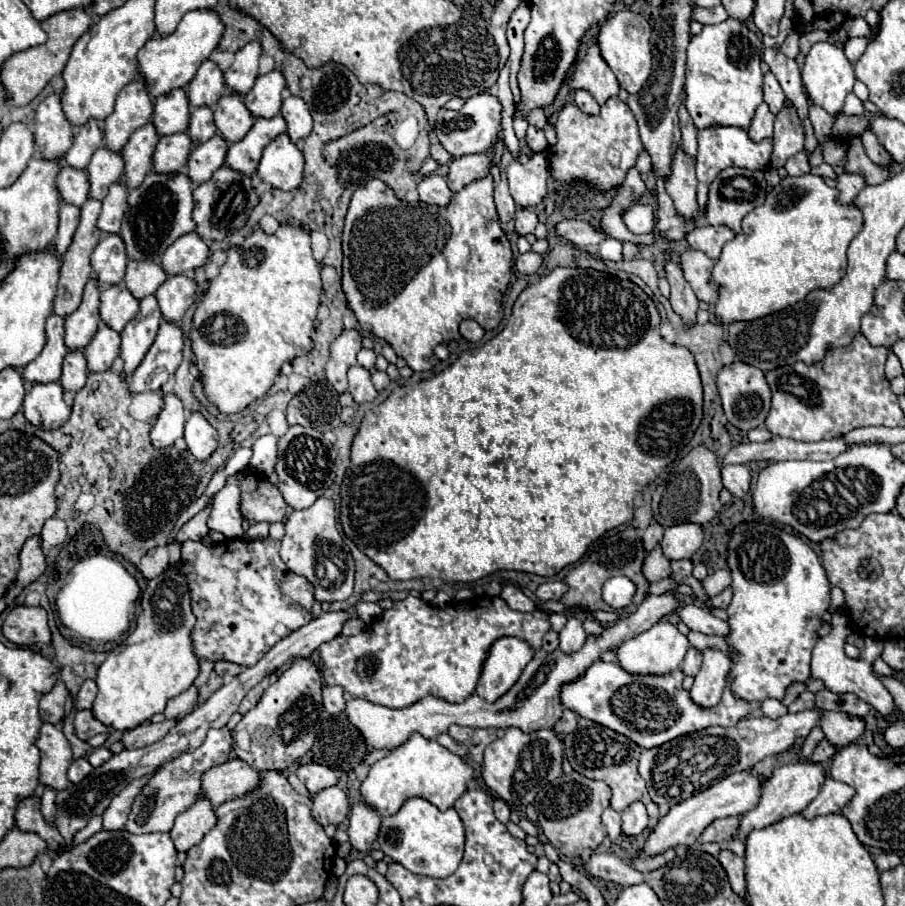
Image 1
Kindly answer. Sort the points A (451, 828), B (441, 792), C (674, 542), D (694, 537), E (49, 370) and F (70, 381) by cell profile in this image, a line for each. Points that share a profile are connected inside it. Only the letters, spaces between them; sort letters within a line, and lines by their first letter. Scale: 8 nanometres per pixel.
A
B
C D
E
F

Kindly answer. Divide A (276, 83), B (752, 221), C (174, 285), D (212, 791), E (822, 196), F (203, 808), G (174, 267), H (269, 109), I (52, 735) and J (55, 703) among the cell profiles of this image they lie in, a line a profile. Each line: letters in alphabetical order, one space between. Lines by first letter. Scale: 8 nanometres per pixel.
A H
B E
C
D
F
G
I
J

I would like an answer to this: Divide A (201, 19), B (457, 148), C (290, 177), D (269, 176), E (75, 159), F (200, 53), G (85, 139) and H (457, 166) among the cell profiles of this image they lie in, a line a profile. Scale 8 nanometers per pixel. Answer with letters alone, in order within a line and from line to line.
A F
B
C D
E G
H

